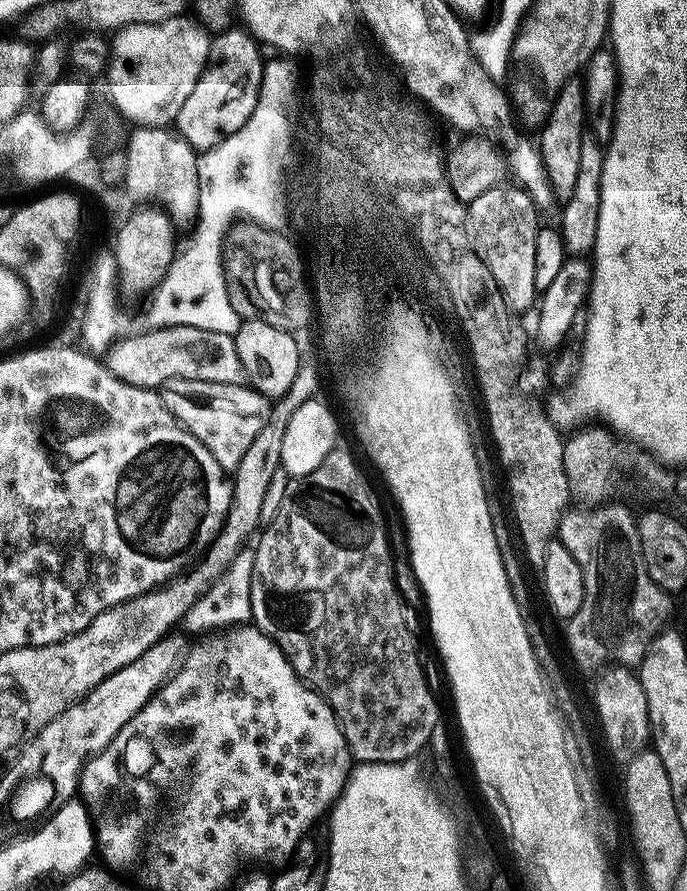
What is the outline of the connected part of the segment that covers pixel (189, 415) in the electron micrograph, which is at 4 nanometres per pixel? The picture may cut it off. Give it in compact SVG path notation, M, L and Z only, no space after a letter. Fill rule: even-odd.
M170 380L159 389L158 395L165 410L191 436L198 438L198 442L202 442L202 446L206 446L206 450L210 450L210 454L218 462L218 466L225 470L235 470L240 465L242 458L246 455L246 450L250 450L250 442L254 442L258 430L262 430L262 426L268 423L269 397L244 384L219 384L218 382L202 382L201 380Z

